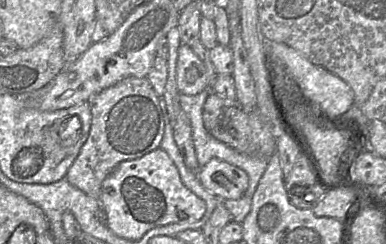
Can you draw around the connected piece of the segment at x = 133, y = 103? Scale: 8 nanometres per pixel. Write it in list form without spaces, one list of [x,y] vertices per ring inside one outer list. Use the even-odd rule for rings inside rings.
[[[128,77],[104,89],[90,101],[91,127],[88,138],[67,171],[67,181],[87,195],[99,198],[103,181],[123,161],[133,160],[160,147],[164,133],[164,118],[159,97],[146,77]]]

